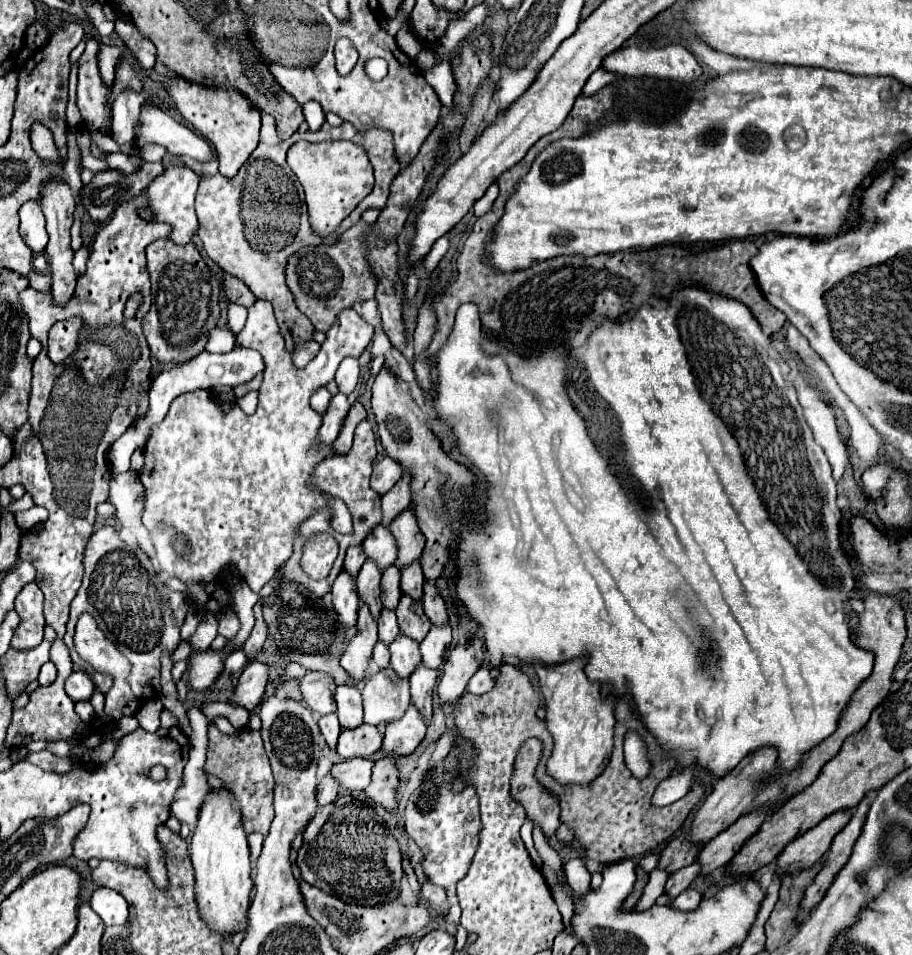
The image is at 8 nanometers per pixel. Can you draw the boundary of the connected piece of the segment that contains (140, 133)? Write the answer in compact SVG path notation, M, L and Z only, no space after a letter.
M156 106L142 108L140 120L136 124L136 146L140 148L146 142L156 142L168 148L168 152L176 156L190 156L202 164L212 162L214 150L212 146L202 138L196 136L192 130L184 130L180 122L176 122L172 116L168 116L164 110Z

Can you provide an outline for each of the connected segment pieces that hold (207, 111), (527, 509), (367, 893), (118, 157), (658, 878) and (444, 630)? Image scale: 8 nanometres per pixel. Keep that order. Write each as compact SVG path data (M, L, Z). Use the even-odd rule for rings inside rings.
M148 70L150 78L154 82L162 82L172 100L176 102L178 112L196 128L202 132L202 136L212 142L214 150L218 152L218 164L220 174L226 178L234 178L242 166L242 162L254 152L258 146L258 132L260 132L260 112L248 104L248 100L242 94L236 92L224 92L224 90L212 90L204 88L200 84L192 84L184 78L178 78L174 84L168 84L164 78L160 78L154 70Z
M700 288L678 290L676 294L672 294L670 302L652 300L652 302L648 302L648 306L644 306L644 310L640 310L640 314L636 314L636 318L632 322L620 322L620 326L612 326L612 322L604 322L604 326L600 326L600 330L594 330L587 341L588 344L572 350L568 356L562 356L560 350L548 350L546 354L540 354L536 358L522 360L520 356L516 356L506 349L500 352L500 346L496 342L492 342L486 334L484 334L484 342L482 342L480 312L472 302L462 304L458 308L456 322L454 322L454 328L448 336L448 342L438 352L440 376L438 376L434 406L440 412L440 416L454 428L460 452L464 456L468 456L472 460L472 464L484 476L488 485L488 500L484 501L481 510L484 516L482 522L472 519L468 526L458 528L457 538L460 538L460 546L458 546L456 594L466 604L468 614L484 628L484 644L490 652L490 664L492 666L498 666L502 656L506 656L506 654L518 656L524 660L532 660L532 662L540 660L542 664L556 664L556 662L570 660L570 658L582 656L582 654L588 656L588 664L586 664L588 678L602 682L604 690L612 690L614 696L624 694L624 698L634 700L632 704L636 708L636 714L642 718L642 722L654 732L654 736L658 738L658 742L664 746L666 752L676 754L676 758L678 758L676 770L680 770L682 766L688 766L688 764L700 764L702 768L708 768L714 774L724 776L746 754L750 754L752 750L756 750L760 746L776 746L780 760L782 760L780 768L792 770L792 766L796 766L796 762L800 762L800 758L804 758L804 754L812 746L816 746L816 742L822 742L828 734L832 734L836 730L836 722L838 722L846 702L850 700L852 692L872 672L874 654L854 646L850 640L850 626L848 626L848 616L844 612L844 602L852 596L854 572L852 572L848 556L844 554L842 544L840 544L840 526L838 526L840 524L840 510L836 506L836 482L832 478L832 468L826 460L822 446L814 440L814 434L804 420L802 406L798 404L798 398L796 398L796 390L794 390L792 382L788 380L790 366L770 346L770 338L760 330L758 322L752 318L752 312L742 302L736 302L732 298L710 296L708 292L704 292Z
M336 800L318 808L314 820L306 826L298 866L302 878L326 894L356 906L380 906L376 892L382 894L382 902L390 902L398 896L404 876L400 860L398 842L386 828L386 822L380 820L374 806L362 802L340 804Z
M120 152L110 154L110 156L106 158L106 162L108 162L110 168L116 168L116 170L120 170L120 172L136 172L136 166L138 166L130 156L124 156L124 154L120 154Z
M656 868L656 870L650 872L650 880L648 880L648 884L644 888L642 898L636 904L636 910L648 910L648 906L652 906L656 902L656 898L664 892L664 886L666 886L668 876L670 874L666 870L660 870L660 868Z
M450 624L444 626L432 626L426 638L420 642L420 652L422 652L422 662L428 668L438 668L444 660L444 650L450 644Z

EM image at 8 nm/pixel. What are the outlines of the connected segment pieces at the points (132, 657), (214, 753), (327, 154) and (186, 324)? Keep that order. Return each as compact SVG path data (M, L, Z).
M102 526L96 530L86 546L84 554L84 580L82 586L72 600L70 606L70 618L66 624L66 634L64 634L64 644L70 650L72 662L84 670L96 690L106 694L112 686L112 678L94 672L74 650L72 646L72 636L74 636L74 626L76 620L82 612L90 612L100 630L116 644L116 648L132 662L132 672L130 672L130 686L136 698L140 700L152 700L158 698L162 692L160 684L160 658L162 654L172 654L178 648L180 638L180 628L172 616L170 608L170 588L162 582L154 568L154 560L136 544L130 546L124 540L120 540L118 532L114 526Z
M208 724L208 758L204 770L218 776L226 786L232 786L232 792L240 802L240 812L244 814L244 826L246 826L244 830L248 834L260 832L266 836L270 820L274 816L274 808L272 808L274 778L272 778L268 756L264 754L262 748L260 732L244 728L238 734L228 736L222 734L214 724Z
M300 140L288 150L288 164L304 188L310 226L322 238L330 236L340 226L354 206L372 191L375 182L366 150L350 140L320 144Z
M156 240L146 248L146 256L150 280L156 290L152 296L152 310L142 322L146 340L160 364L184 364L206 350L208 336L218 326L222 280L208 268L192 242L178 246L172 240Z

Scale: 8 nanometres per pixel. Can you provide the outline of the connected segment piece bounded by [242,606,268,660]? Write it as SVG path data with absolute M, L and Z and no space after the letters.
M260 606L254 608L254 616L256 616L256 624L254 624L248 640L242 644L242 652L246 654L248 660L254 660L256 654L262 650L262 644L264 644L264 640L266 640L266 630L268 630L268 628L266 628L266 622L264 622L264 618L262 618Z

